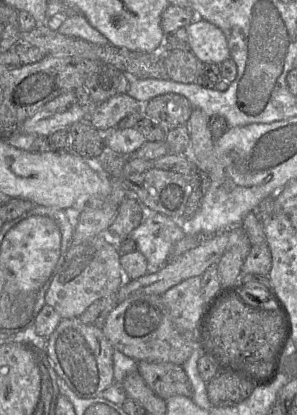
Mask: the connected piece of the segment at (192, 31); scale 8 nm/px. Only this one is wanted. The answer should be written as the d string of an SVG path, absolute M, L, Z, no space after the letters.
M196 17L185 27L190 51L204 64L221 64L230 58L226 37L216 25Z

